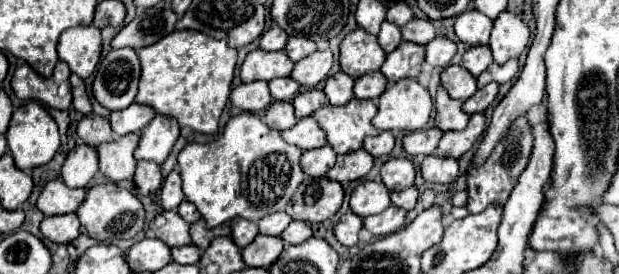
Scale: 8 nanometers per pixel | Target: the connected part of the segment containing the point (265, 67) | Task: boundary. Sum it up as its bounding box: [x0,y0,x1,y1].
[240,50,294,82]

